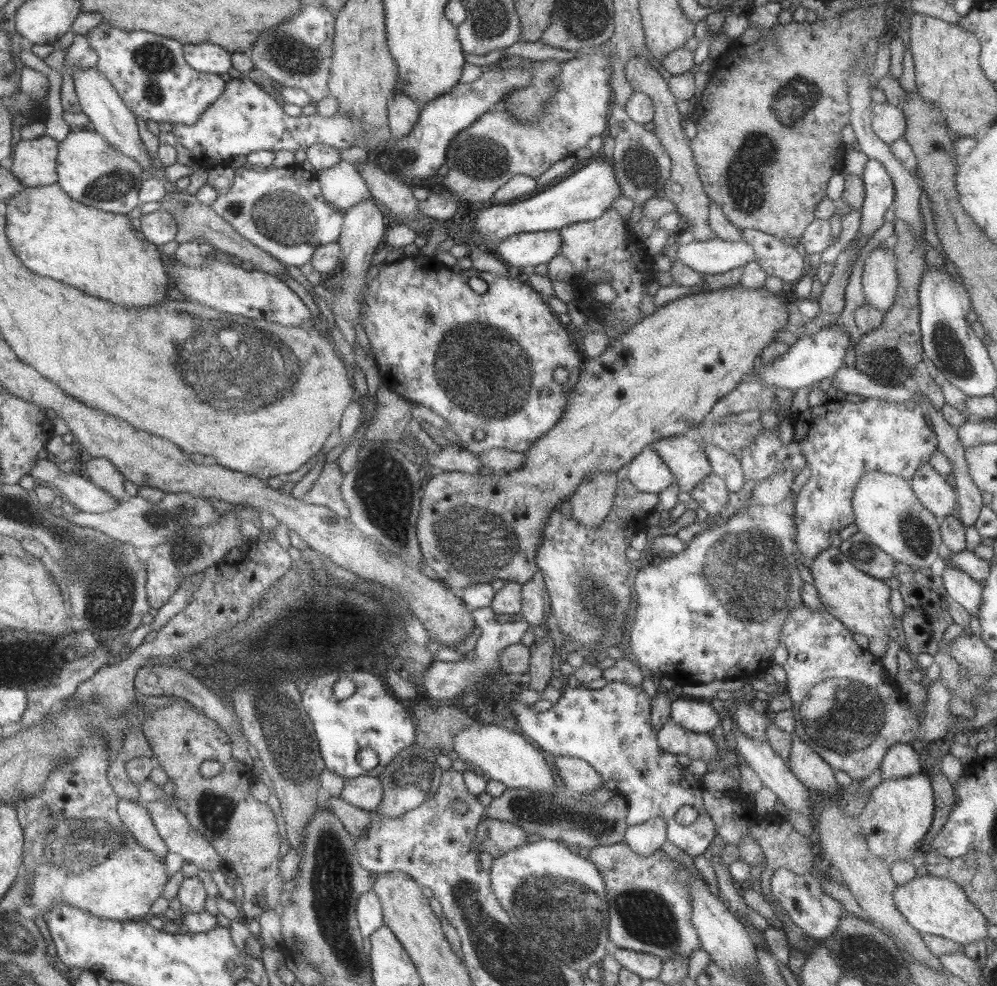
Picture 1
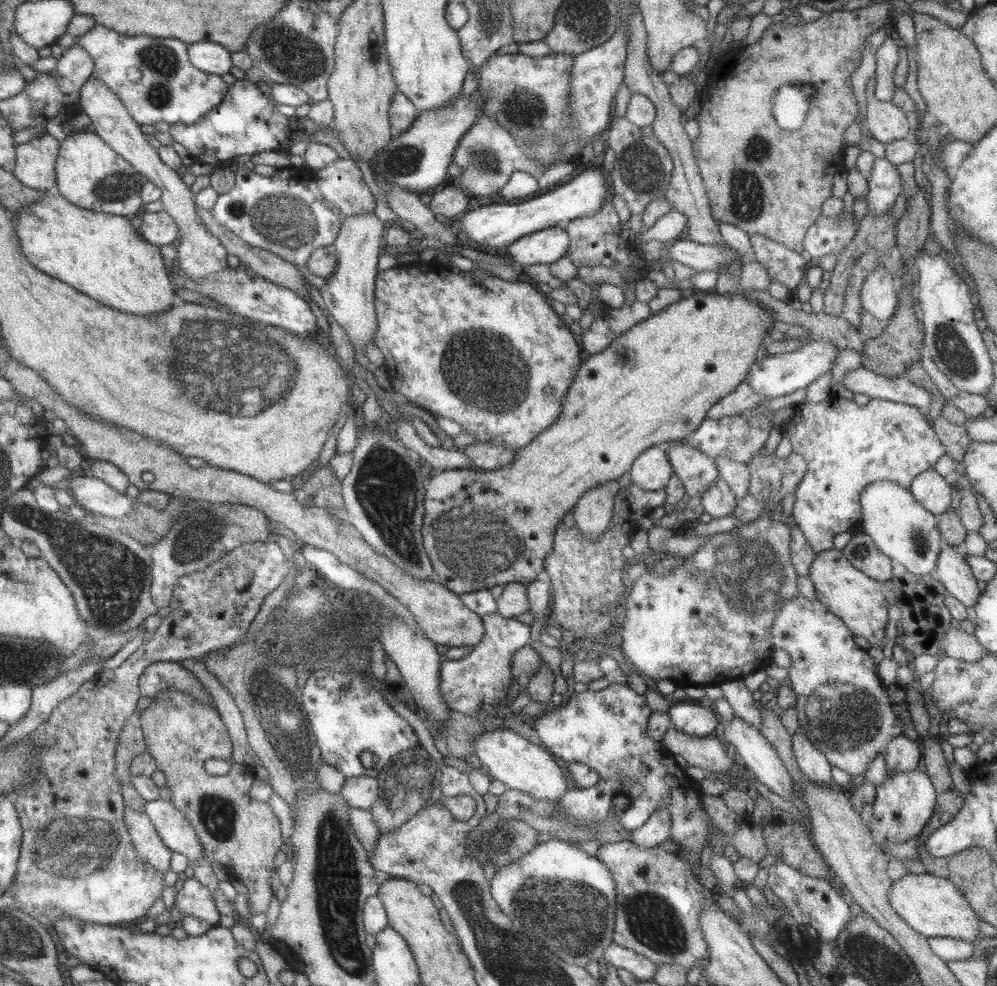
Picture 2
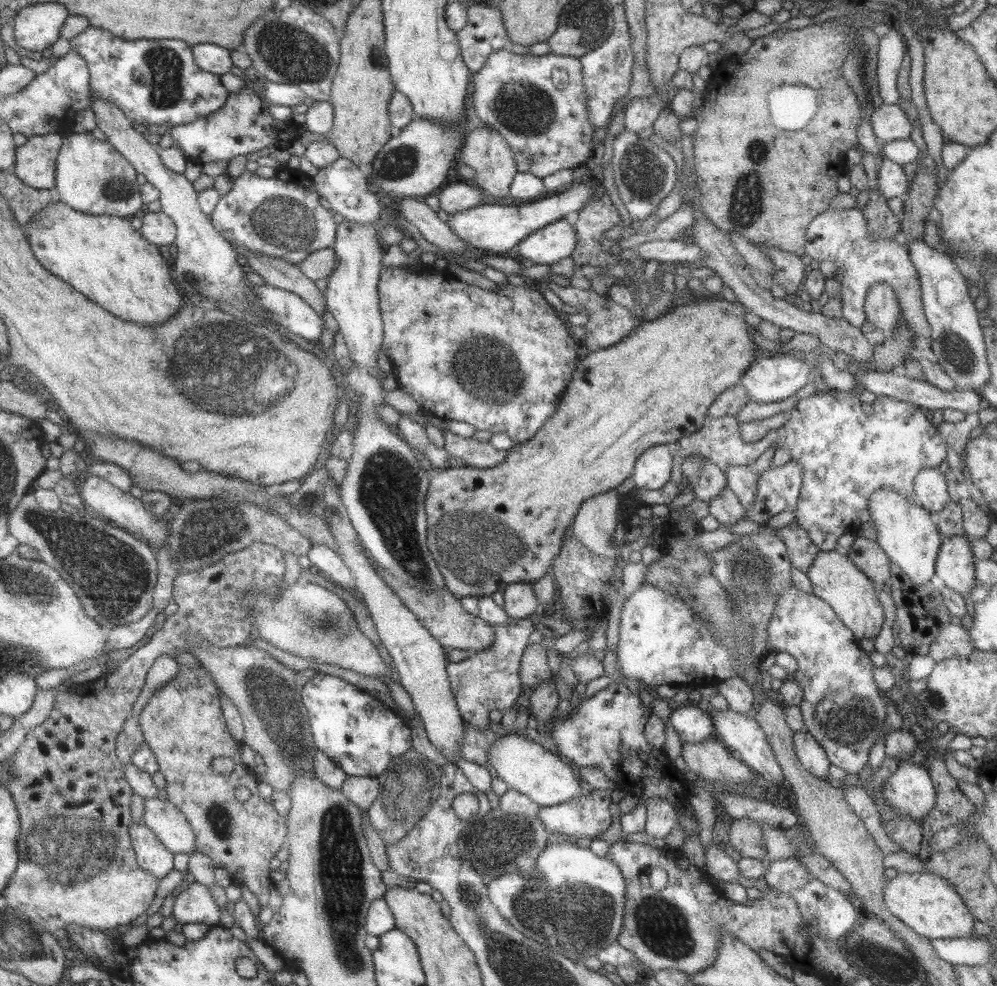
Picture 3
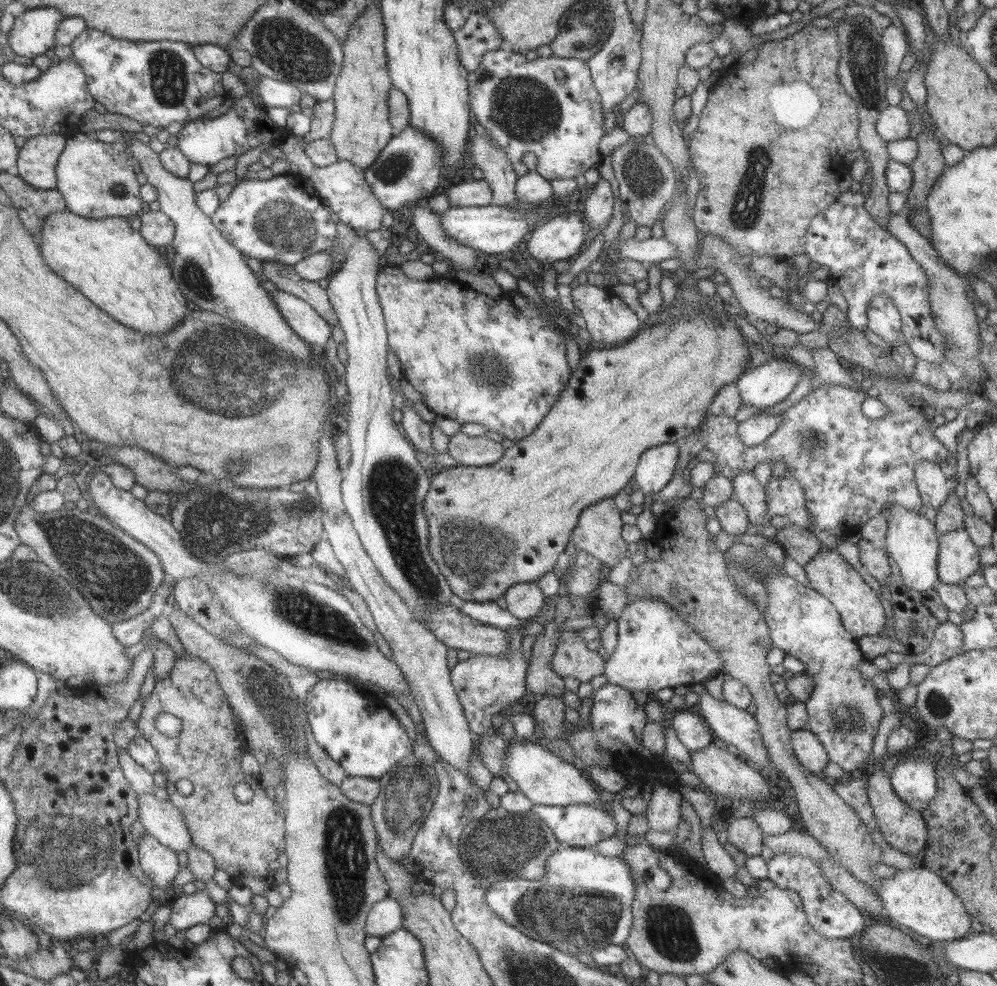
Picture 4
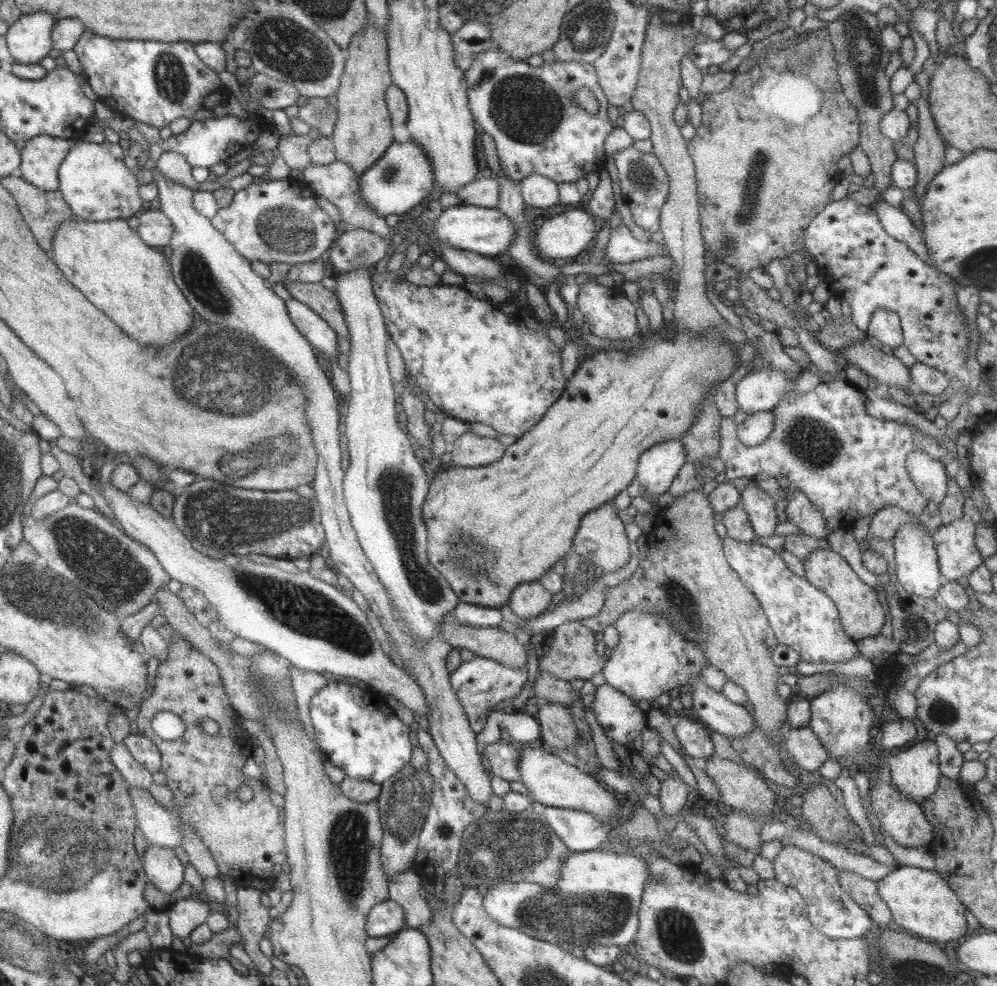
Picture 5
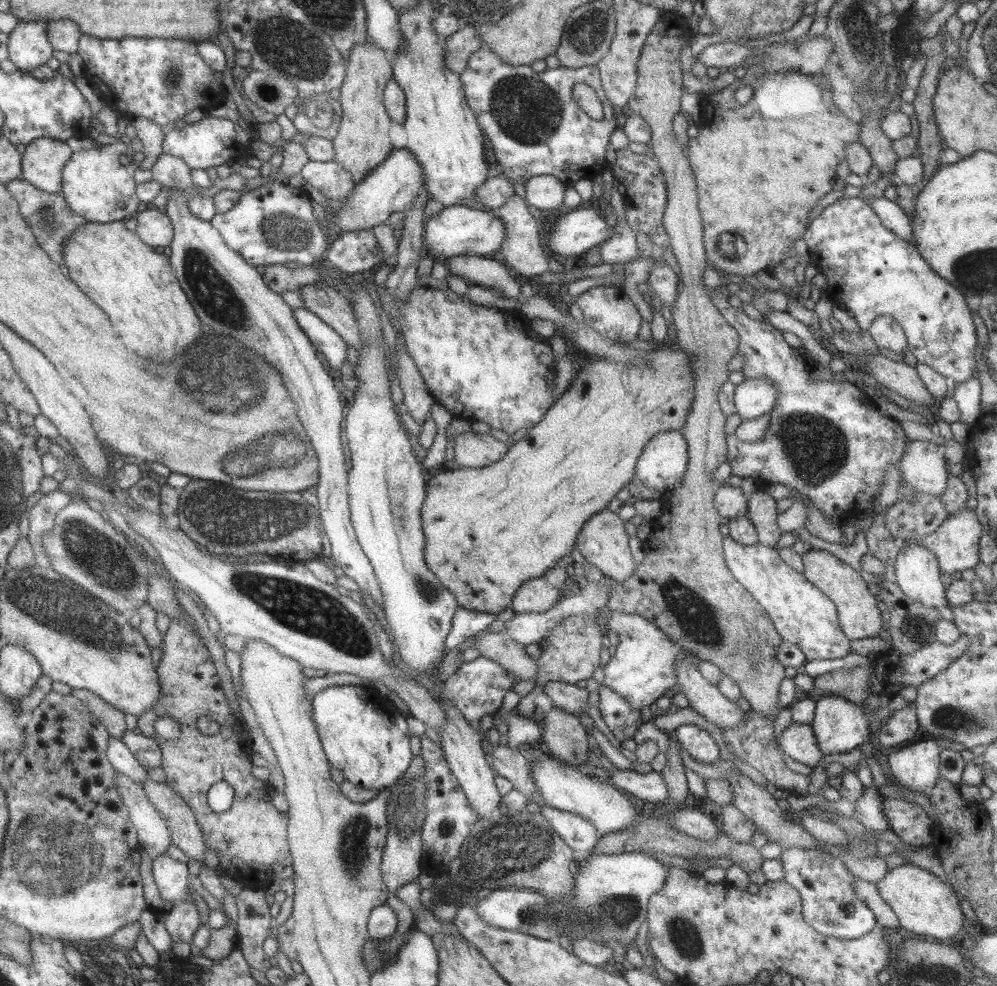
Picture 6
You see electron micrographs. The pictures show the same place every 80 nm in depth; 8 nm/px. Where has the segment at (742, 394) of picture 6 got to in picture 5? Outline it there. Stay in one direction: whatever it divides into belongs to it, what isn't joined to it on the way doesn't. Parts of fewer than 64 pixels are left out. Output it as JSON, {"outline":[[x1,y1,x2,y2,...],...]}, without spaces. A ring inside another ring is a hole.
{"outline":[[763,367,749,371,735,386,735,400,738,408,751,413,772,411,787,393,787,378,783,371,773,367]]}

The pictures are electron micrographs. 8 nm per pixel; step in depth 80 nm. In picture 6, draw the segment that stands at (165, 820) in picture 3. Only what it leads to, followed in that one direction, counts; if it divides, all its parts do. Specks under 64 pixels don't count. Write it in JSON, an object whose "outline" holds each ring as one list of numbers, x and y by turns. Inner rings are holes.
{"outline":[[115,772,115,788,136,828,138,844,151,860,161,856,171,843,167,823,151,806,139,783]]}

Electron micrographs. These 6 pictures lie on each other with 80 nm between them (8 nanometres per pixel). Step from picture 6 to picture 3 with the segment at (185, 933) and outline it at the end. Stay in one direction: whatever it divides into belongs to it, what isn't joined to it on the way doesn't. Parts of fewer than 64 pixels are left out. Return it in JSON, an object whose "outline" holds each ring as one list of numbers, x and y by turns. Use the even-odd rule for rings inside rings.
{"outline":[[189,881,187,888,175,895,171,916,179,924,202,922,214,926,219,925,220,911,206,886]]}

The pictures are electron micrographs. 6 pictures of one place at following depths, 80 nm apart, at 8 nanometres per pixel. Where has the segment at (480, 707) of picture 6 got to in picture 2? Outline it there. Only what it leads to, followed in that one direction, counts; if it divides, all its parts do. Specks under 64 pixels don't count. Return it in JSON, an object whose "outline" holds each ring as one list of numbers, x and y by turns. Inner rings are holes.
{"outline":[[496,612,481,615,480,619,484,631,471,652,459,660,445,658,438,666,438,693,443,702,448,708,474,719,482,719,485,714,479,709,481,703,487,703,491,708,506,697,510,680,514,678,510,671,511,655,530,639,530,625,523,622,499,616]]}

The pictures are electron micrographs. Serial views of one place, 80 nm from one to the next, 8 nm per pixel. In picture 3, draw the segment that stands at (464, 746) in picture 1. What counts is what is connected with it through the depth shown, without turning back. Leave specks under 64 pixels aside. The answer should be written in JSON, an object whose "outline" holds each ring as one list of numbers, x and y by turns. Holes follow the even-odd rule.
{"outline":[[510,733,497,736,497,740,491,744,487,755,489,755,487,763,493,777,503,780,508,789,526,795,541,807,555,806,555,804,561,804,565,800,573,800,585,794,586,789,577,777,572,764,565,764,559,755,551,754,540,744,529,742,520,734]]}

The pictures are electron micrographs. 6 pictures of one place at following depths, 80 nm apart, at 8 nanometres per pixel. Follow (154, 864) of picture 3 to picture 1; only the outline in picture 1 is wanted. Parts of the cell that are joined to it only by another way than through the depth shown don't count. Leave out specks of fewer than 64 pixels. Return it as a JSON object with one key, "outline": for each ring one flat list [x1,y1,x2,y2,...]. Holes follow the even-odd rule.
{"outline":[[121,798,117,802,117,815,123,826,130,832,133,840,143,850,151,852,151,855,157,859,161,858,161,862,165,862,168,850,141,803]]}

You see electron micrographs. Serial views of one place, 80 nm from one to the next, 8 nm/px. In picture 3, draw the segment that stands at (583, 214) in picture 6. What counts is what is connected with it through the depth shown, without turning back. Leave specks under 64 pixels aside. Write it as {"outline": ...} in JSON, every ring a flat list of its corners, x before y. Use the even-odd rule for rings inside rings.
{"outline":[[560,218,528,234,517,244,513,256,529,264,554,264,571,256,577,238,573,227]]}

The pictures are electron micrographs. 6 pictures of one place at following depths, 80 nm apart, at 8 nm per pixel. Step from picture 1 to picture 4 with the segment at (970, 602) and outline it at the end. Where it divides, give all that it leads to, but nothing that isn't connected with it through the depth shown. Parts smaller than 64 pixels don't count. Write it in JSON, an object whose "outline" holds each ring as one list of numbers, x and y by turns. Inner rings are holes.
{"outline":[[965,528,938,535,937,580,945,584,963,585,965,578,971,576,980,565,978,548,973,544]]}

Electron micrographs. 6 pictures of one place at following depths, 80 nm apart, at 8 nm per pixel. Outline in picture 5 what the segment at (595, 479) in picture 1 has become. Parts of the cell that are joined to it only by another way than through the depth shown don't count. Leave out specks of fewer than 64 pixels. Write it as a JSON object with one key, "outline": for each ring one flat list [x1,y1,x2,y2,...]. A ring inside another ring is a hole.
{"outline":[[611,502,602,504,580,518,579,527,572,538,571,550,583,559,589,559,596,573,613,572,620,569,629,559,628,540,623,522,617,517]]}

